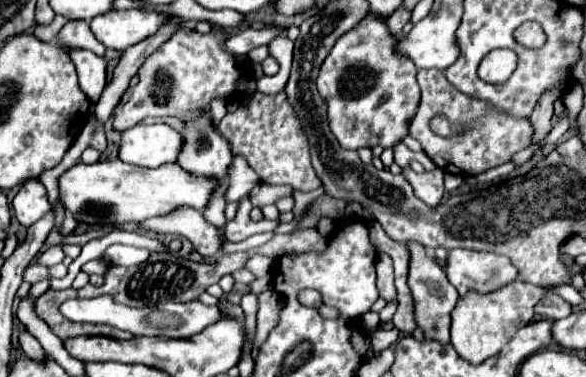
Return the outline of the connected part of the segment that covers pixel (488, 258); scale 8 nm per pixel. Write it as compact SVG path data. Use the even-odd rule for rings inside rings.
M467 248L449 250L443 270L449 282L459 290L459 296L467 294L469 288L491 292L517 280L517 268L507 256Z

